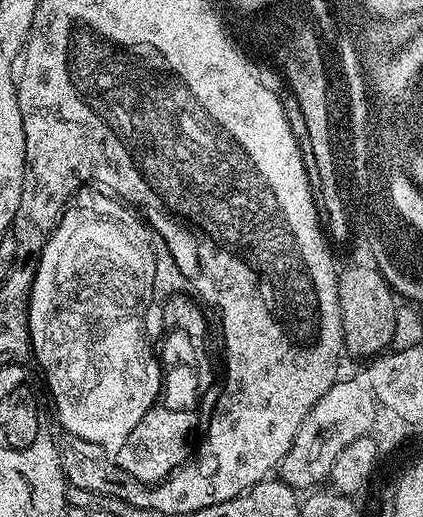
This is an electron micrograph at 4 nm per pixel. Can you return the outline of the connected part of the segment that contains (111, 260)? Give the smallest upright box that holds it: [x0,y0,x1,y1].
[30,188,162,444]

